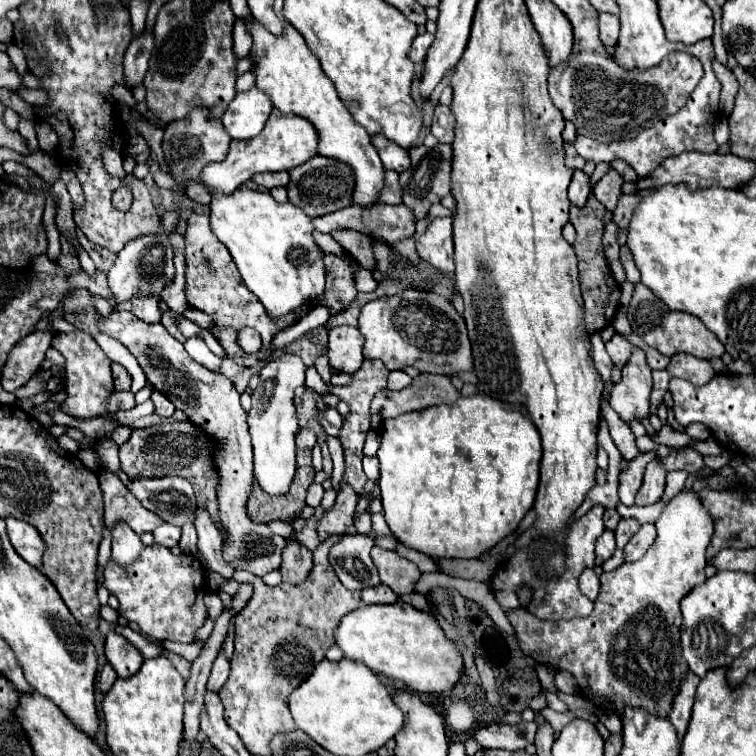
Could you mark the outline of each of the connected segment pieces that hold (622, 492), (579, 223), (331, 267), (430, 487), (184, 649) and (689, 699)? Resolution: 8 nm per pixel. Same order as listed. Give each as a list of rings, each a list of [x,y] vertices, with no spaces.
[[[643,452],[635,460],[627,460],[627,470],[621,472],[621,476],[619,476],[619,500],[625,506],[635,504],[635,494],[637,494],[637,490],[641,486],[645,464],[655,460],[655,458],[657,458],[655,452]]]
[[[591,194],[585,208],[571,206],[571,218],[569,218],[569,222],[577,230],[577,240],[575,240],[573,248],[575,248],[575,254],[579,260],[579,282],[581,282],[581,294],[585,300],[585,326],[587,326],[589,334],[595,334],[595,332],[603,330],[607,324],[611,324],[615,312],[621,306],[621,302],[619,302],[621,286],[615,282],[615,278],[607,266],[607,260],[603,254],[603,244],[601,244],[605,212],[607,212],[605,206]]]
[[[327,254],[327,292],[323,294],[323,306],[331,308],[331,314],[337,314],[341,308],[349,306],[351,300],[357,296],[357,288],[353,282],[353,272],[349,262],[341,256]]]
[[[475,394],[475,396],[461,396],[455,404],[439,404],[415,412],[401,414],[391,420],[383,420],[383,438],[381,446],[377,452],[377,458],[381,462],[381,478],[379,478],[379,488],[381,488],[381,502],[383,502],[383,512],[389,528],[397,536],[399,542],[405,546],[419,550],[427,556],[441,556],[441,558],[477,558],[479,554],[487,552],[493,548],[499,540],[509,536],[521,518],[531,510],[537,484],[539,484],[539,462],[541,462],[541,438],[535,428],[535,424],[529,420],[525,410],[521,406],[501,402],[497,398],[491,398],[487,394]]]
[[[165,640],[165,642],[163,642],[163,648],[167,648],[169,652],[179,654],[179,656],[191,660],[191,662],[199,656],[199,652],[203,650],[203,646],[205,646],[203,640],[195,640],[195,642],[191,642],[191,644],[179,644],[179,642],[171,642],[171,640]]]
[[[685,672],[681,684],[679,684],[679,690],[673,698],[673,708],[671,708],[671,716],[669,720],[673,722],[673,726],[677,728],[679,732],[679,738],[685,736],[685,730],[687,730],[687,724],[691,720],[691,708],[693,708],[693,702],[695,702],[695,688],[699,684],[699,676],[695,676],[693,672]]]

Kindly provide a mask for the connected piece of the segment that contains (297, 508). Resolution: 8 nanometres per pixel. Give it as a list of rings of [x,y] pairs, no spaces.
[[[297,448],[297,470],[291,490],[283,496],[269,496],[253,482],[251,496],[247,500],[247,516],[255,522],[269,520],[293,520],[305,506],[307,488],[311,486],[315,470],[311,466],[311,448]]]

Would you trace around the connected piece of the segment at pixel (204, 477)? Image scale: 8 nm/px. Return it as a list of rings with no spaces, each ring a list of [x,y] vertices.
[[[191,420],[173,422],[173,424],[157,424],[149,428],[135,428],[131,438],[119,448],[121,470],[133,478],[163,478],[163,476],[179,476],[181,470],[187,470],[187,480],[191,480],[197,504],[201,510],[207,510],[211,520],[215,522],[221,536],[227,536],[227,530],[221,526],[219,520],[219,506],[217,506],[217,486],[219,486],[219,470],[213,462],[215,454],[215,440]]]

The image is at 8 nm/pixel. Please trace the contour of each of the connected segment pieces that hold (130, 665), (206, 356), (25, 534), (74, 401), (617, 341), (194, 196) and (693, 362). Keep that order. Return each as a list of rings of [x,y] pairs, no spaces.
[[[117,632],[107,634],[105,656],[107,656],[107,662],[115,668],[115,672],[121,678],[133,676],[143,664],[143,656],[139,654],[139,650],[127,638],[123,638]]]
[[[193,336],[185,342],[185,350],[189,352],[191,358],[195,358],[199,364],[205,364],[205,368],[211,368],[215,372],[219,372],[221,366],[221,358],[217,358],[205,344],[205,340],[201,340],[199,336]]]
[[[7,518],[5,524],[7,524],[7,534],[9,534],[9,540],[11,540],[15,552],[27,564],[39,568],[41,556],[45,552],[45,544],[43,544],[43,538],[39,536],[39,532],[25,520],[17,520],[17,518]]]
[[[83,330],[59,332],[55,334],[53,348],[57,348],[65,358],[65,392],[67,398],[61,404],[61,410],[77,420],[89,420],[109,412],[109,396],[113,394],[111,378],[111,360],[99,348],[99,344]]]
[[[615,334],[609,342],[607,342],[607,352],[613,358],[613,364],[617,368],[623,368],[631,356],[631,352],[635,350],[635,346],[621,334]]]
[[[187,180],[186,186],[186,194],[191,200],[195,200],[195,202],[199,202],[199,204],[209,204],[209,202],[211,202],[211,194],[209,194],[199,182]]]
[[[681,352],[671,358],[671,364],[667,366],[667,370],[671,370],[671,376],[685,378],[693,382],[695,386],[703,386],[715,376],[715,370],[711,368],[709,360],[701,360],[691,354],[681,354]]]

